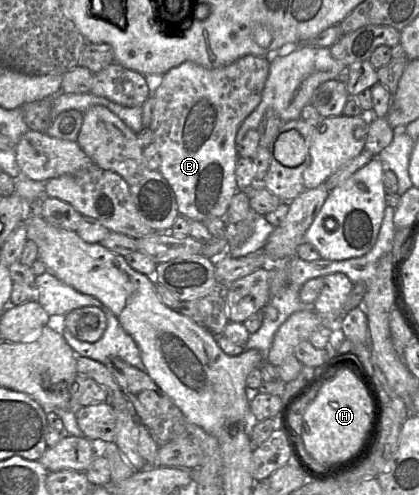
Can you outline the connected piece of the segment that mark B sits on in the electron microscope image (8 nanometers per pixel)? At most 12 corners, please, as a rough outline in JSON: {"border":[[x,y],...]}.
{"border":[[270,58],[151,80],[158,171],[179,215],[226,216],[237,131]]}

